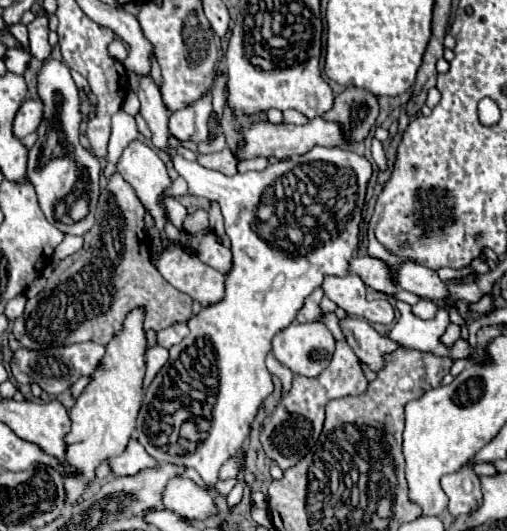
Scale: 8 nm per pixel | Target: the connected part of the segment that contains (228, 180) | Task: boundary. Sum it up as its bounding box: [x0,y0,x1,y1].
[137,76,371,496]

